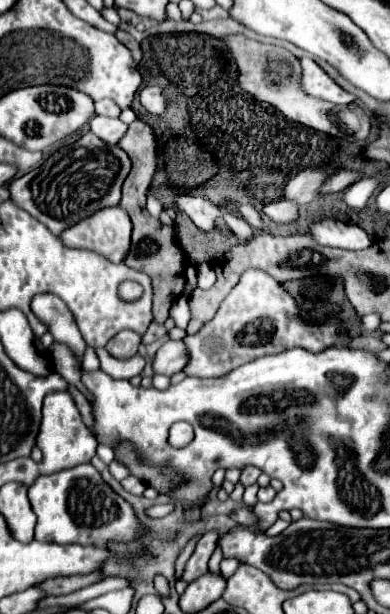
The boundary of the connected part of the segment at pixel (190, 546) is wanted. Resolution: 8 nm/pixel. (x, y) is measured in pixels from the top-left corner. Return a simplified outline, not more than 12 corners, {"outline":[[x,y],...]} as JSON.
{"outline":[[201,535],[185,545],[175,561],[175,579],[183,575],[187,559],[193,555],[195,543]]}

